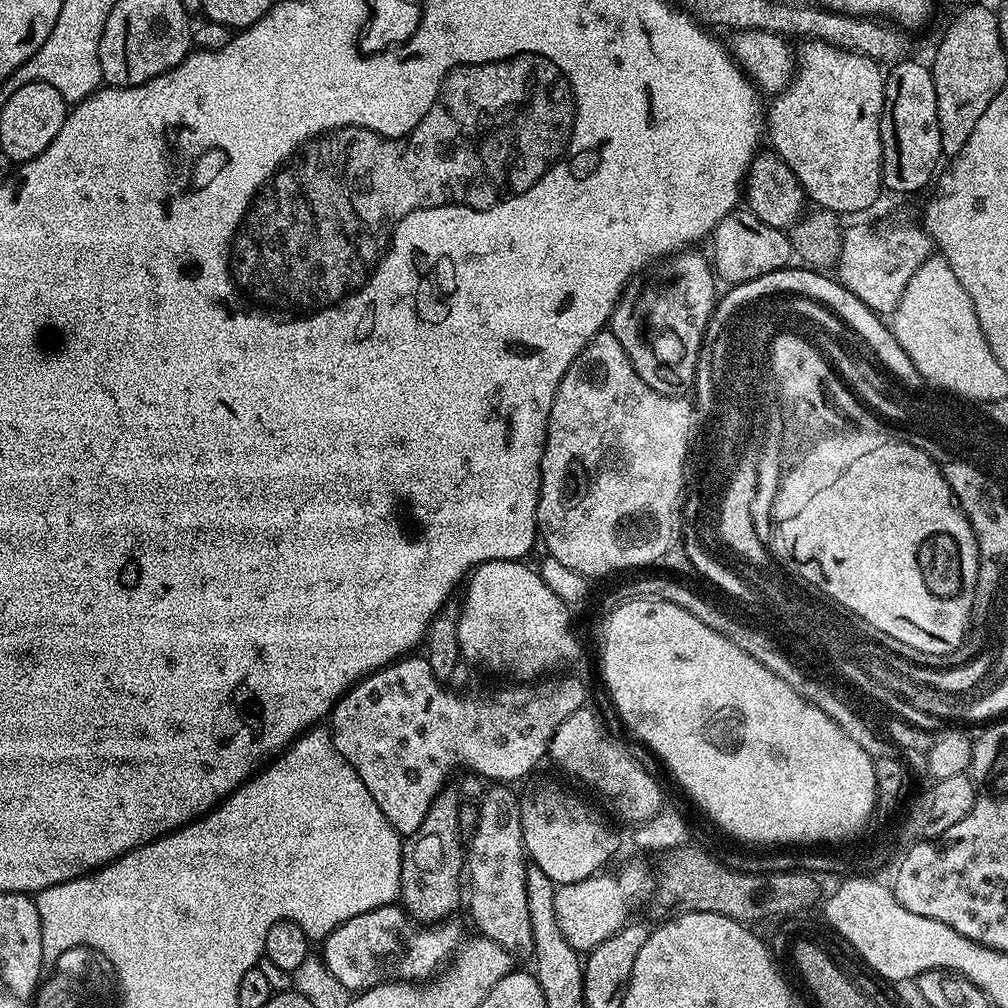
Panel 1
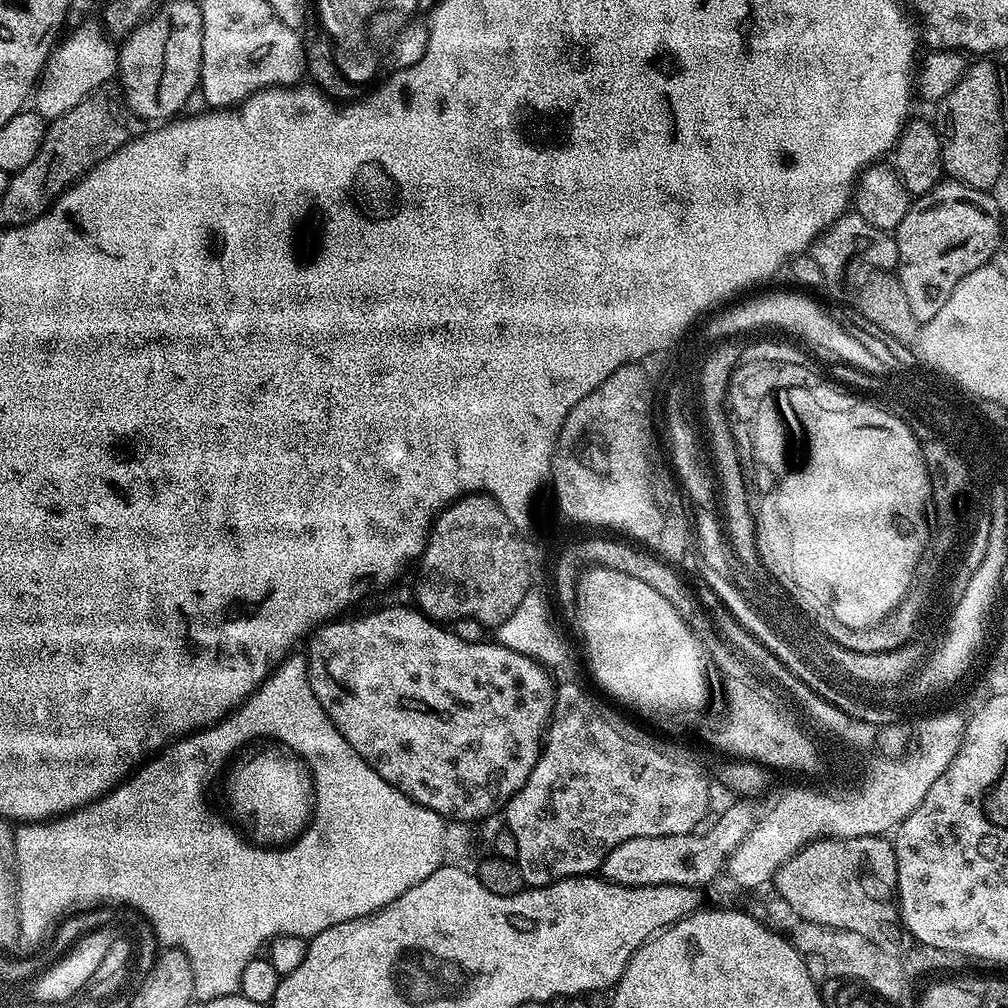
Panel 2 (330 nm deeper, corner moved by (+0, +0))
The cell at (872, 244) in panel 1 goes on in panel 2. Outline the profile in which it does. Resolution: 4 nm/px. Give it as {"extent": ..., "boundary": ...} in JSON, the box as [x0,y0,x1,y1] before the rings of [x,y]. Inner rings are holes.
{"extent":[894,178,1000,326],"boundary":[[[951,178],[941,179],[930,191],[915,197],[909,203],[902,222],[894,229],[898,246],[898,275],[902,291],[906,293],[906,303],[910,305],[910,314],[914,314],[917,325],[923,326],[942,310],[946,298],[954,294],[954,286],[974,270],[993,259],[996,247],[1000,244],[1000,212],[992,201],[993,193],[983,188],[971,188]],[[976,204],[984,204],[984,212]]]}

